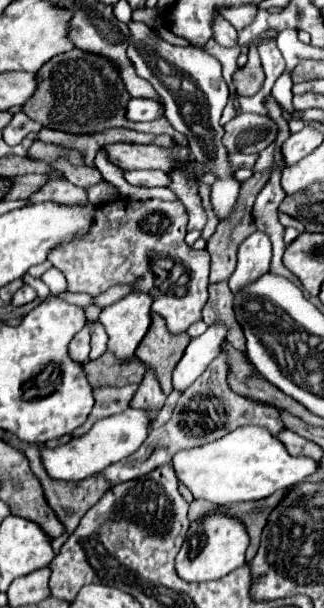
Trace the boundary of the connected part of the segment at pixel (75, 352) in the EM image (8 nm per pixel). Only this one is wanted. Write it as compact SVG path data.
M85 326L81 332L75 334L75 338L69 344L69 354L75 362L85 362L89 358L89 340L91 340L91 328Z

